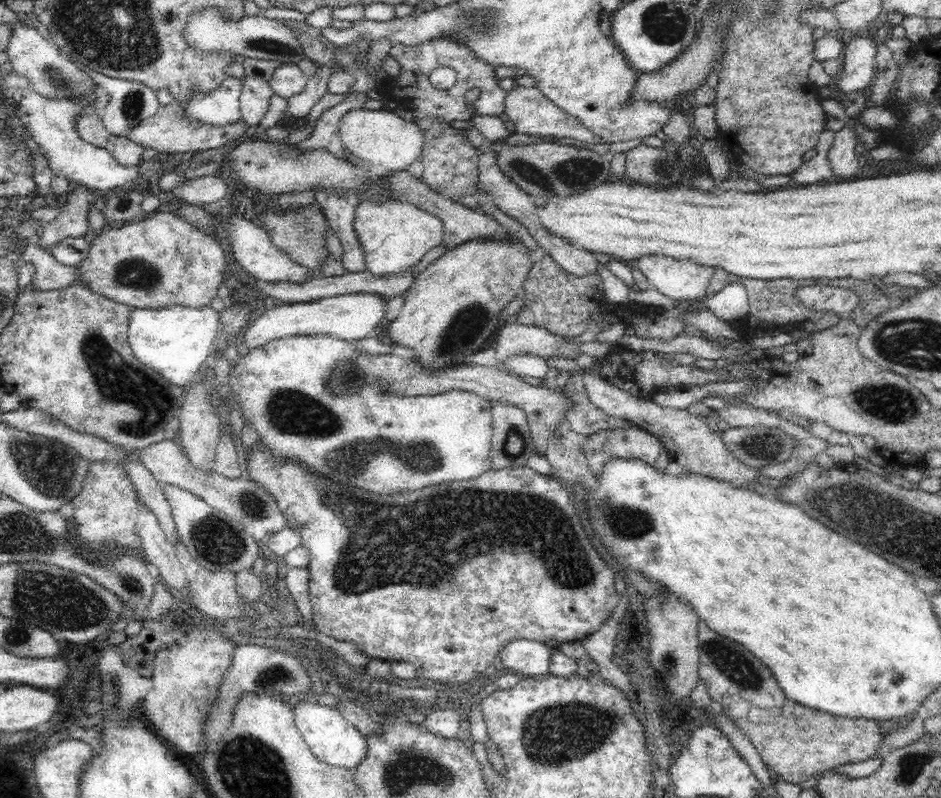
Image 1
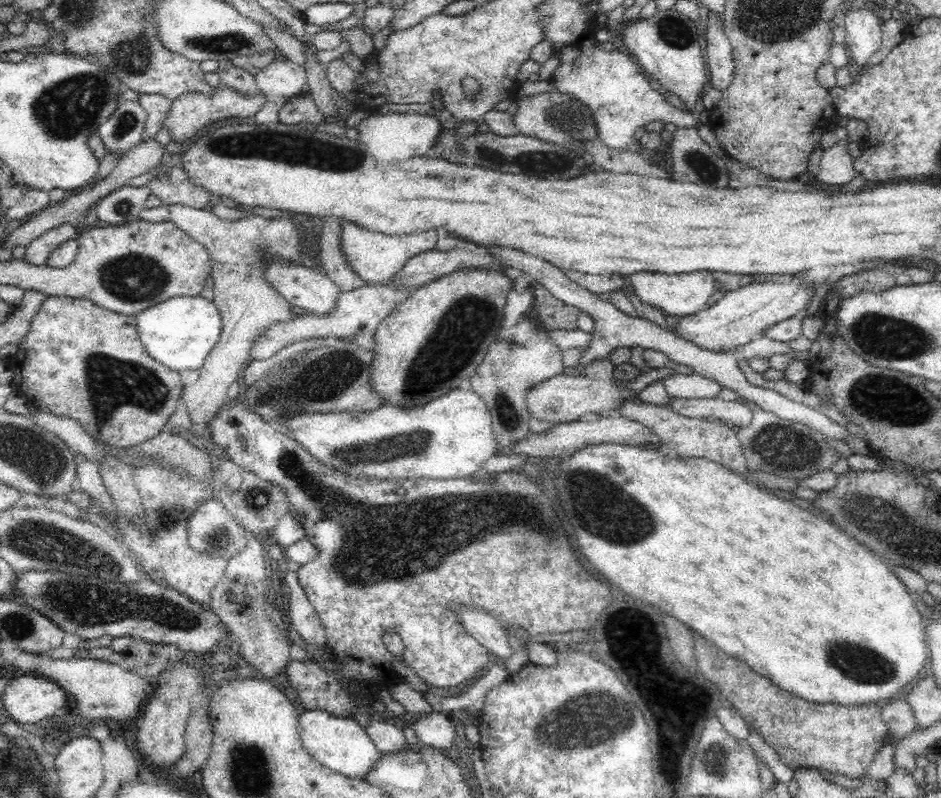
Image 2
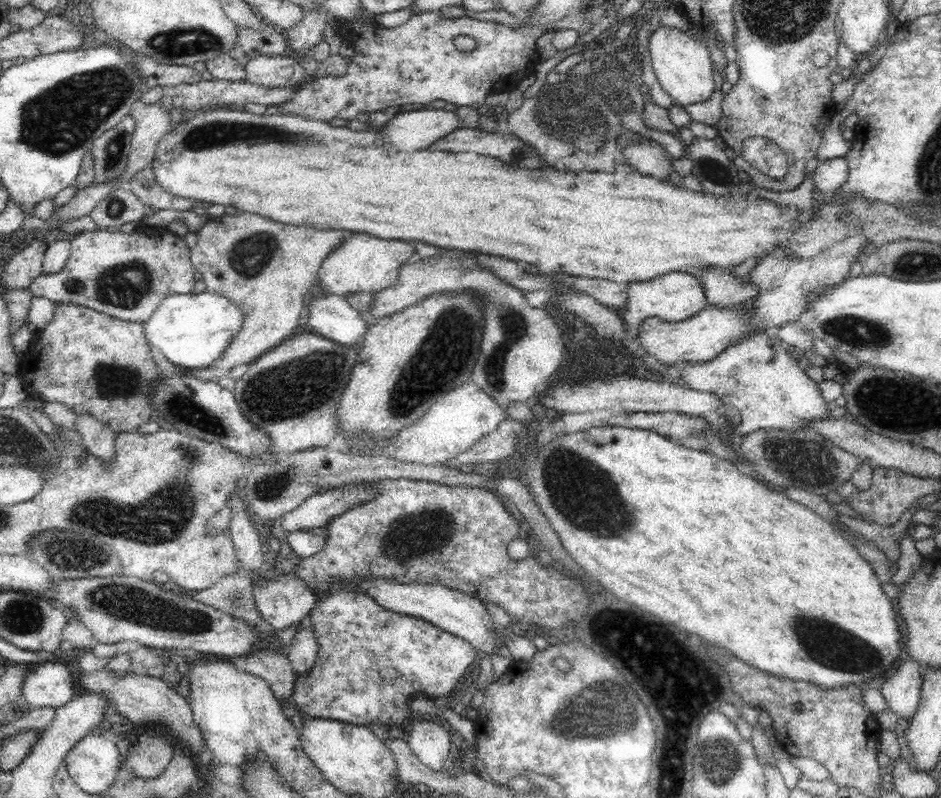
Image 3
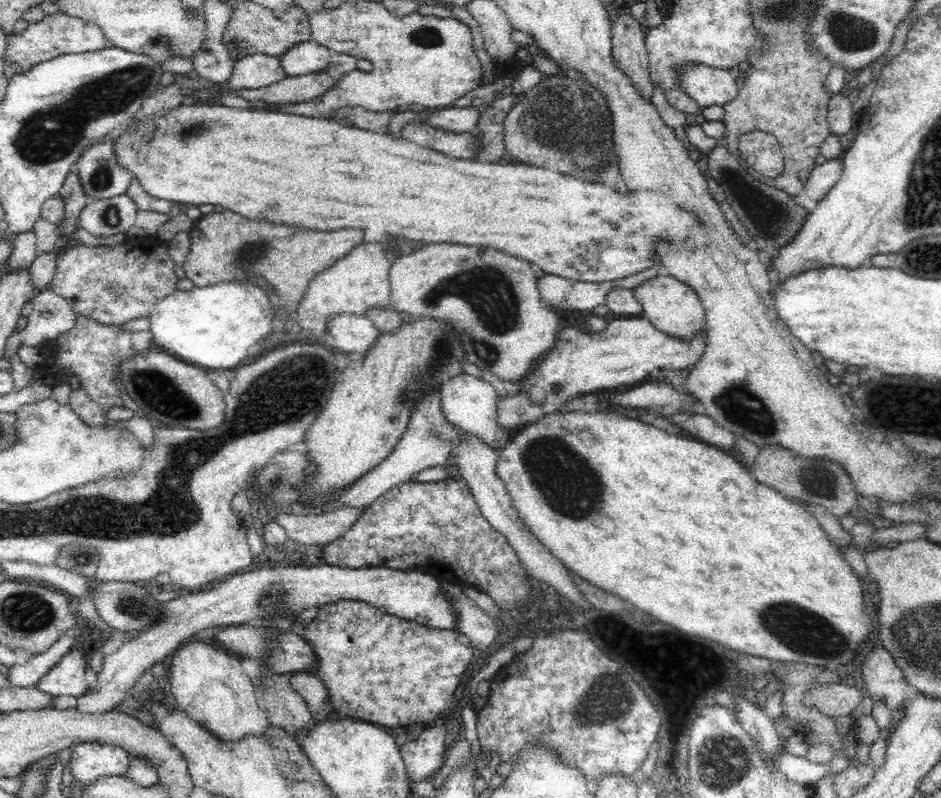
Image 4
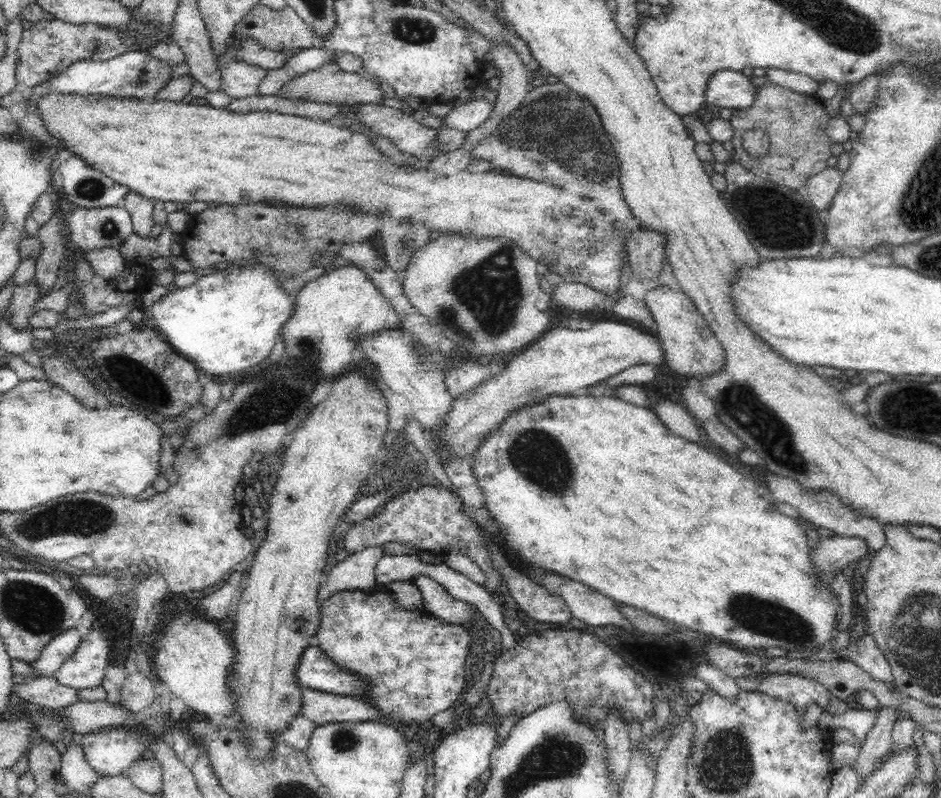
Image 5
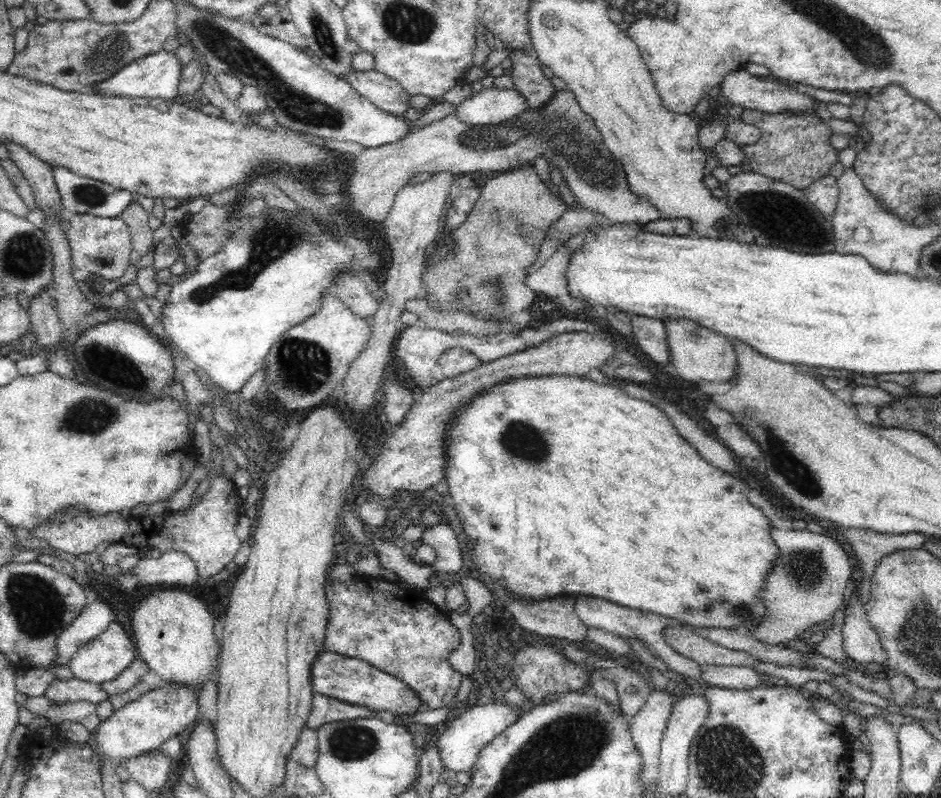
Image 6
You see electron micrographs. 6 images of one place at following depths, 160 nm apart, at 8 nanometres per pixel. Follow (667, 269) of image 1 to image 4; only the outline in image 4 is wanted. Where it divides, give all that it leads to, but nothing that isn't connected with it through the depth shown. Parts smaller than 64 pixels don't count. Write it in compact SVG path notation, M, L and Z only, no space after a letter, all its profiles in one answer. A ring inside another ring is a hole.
M671 275L650 278L650 280L640 283L640 286L636 286L633 293L636 300L642 305L640 316L646 317L658 330L671 334L674 338L683 338L683 341L686 342L688 338L696 336L698 330L705 328L704 309L696 291L690 285L676 280Z

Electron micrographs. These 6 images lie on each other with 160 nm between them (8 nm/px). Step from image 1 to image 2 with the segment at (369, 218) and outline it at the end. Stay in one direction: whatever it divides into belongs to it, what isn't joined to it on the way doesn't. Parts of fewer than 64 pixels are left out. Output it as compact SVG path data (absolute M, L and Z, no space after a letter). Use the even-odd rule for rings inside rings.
M349 220L343 221L341 227L341 249L347 263L362 280L372 282L374 285L390 280L396 272L402 270L404 262L417 254L433 251L438 242L436 230L416 230L412 234L384 234L362 228Z

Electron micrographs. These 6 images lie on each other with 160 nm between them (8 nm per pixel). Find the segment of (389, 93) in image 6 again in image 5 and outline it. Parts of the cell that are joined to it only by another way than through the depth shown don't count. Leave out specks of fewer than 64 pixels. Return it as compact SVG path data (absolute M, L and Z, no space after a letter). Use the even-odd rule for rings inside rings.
M334 61L323 64L318 70L307 72L306 74L289 80L278 90L278 96L286 97L287 99L308 99L312 102L329 103L333 105L346 104L346 106L352 106L353 103L372 103L377 105L383 100L382 91L380 91L375 81L367 78L367 76L361 72L349 73L343 71Z

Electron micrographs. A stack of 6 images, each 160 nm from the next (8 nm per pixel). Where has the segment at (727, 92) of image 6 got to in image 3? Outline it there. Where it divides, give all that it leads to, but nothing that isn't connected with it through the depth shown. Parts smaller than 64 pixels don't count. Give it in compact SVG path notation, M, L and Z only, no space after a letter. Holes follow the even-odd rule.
M662 25L646 40L650 62L662 90L672 97L674 104L698 104L710 98L716 84L712 77L712 59L704 44L692 38L689 30L683 31Z

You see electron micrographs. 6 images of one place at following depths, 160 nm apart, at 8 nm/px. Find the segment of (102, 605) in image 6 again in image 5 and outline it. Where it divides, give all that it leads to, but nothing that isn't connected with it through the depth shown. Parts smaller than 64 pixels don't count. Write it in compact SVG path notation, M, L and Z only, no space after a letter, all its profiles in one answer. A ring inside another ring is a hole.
M75 628L58 634L46 644L38 659L28 664L31 668L30 676L33 674L35 677L52 676L76 652L79 644L80 634Z

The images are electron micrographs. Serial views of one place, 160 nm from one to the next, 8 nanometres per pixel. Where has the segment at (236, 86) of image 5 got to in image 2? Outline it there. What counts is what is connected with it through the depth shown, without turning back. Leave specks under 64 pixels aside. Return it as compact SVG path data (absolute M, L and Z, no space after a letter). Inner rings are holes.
M277 57L272 64L259 70L255 79L261 94L281 107L291 98L307 92L306 69L283 57Z

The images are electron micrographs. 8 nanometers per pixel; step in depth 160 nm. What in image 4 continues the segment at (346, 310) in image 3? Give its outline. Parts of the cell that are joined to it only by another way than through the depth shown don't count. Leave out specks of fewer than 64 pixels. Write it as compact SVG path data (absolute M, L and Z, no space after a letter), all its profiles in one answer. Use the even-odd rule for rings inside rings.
M340 312L332 314L326 322L325 338L339 352L359 358L366 354L368 346L378 338L380 331L362 314Z

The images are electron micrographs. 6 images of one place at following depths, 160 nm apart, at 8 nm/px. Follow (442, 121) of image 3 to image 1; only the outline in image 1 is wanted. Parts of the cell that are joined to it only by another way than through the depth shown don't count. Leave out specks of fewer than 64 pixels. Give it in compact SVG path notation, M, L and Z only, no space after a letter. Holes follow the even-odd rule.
M363 107L348 110L336 125L344 150L349 150L356 158L384 168L387 172L405 170L420 158L423 151L424 137L419 125L399 108L370 110Z

